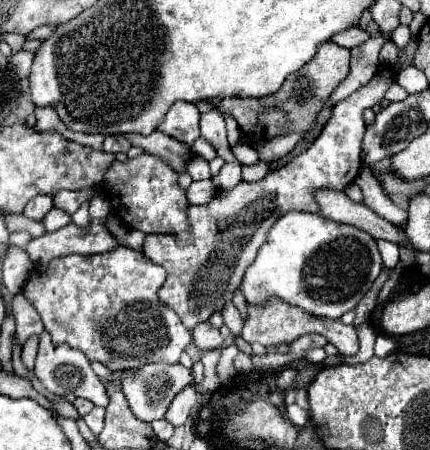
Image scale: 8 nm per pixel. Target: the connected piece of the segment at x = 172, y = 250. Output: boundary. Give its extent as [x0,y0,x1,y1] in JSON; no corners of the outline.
[142,73,390,331]

